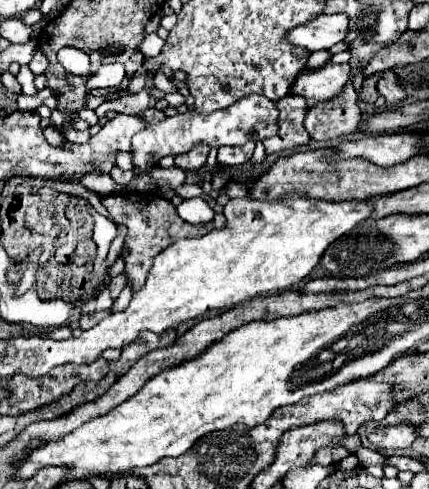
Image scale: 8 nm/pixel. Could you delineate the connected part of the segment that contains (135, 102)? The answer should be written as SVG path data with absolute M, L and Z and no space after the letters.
M150 71L146 75L146 85L140 92L123 97L114 101L105 101L100 104L94 111L100 117L106 116L106 113L111 110L116 113L124 113L129 115L137 115L148 108L149 94L148 88L153 84L154 72Z

